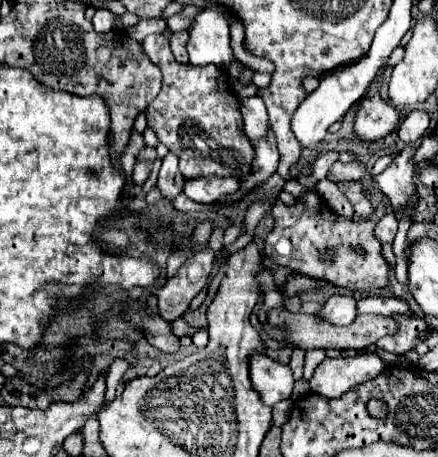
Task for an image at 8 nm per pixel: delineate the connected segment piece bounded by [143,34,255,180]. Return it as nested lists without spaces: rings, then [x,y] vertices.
[[[163,34],[143,40],[143,50],[163,72],[163,88],[147,108],[149,126],[157,138],[179,156],[179,170],[187,180],[199,176],[247,176],[253,162],[253,146],[241,134],[239,98],[229,86],[225,70],[209,66],[179,64]]]

